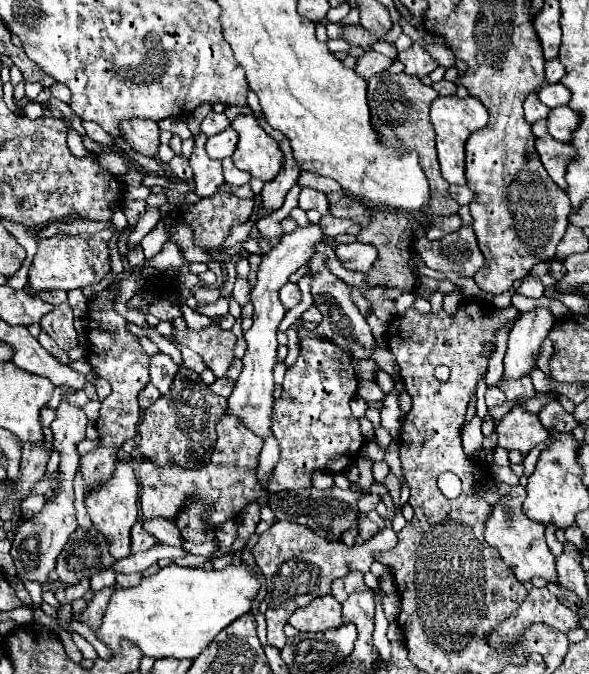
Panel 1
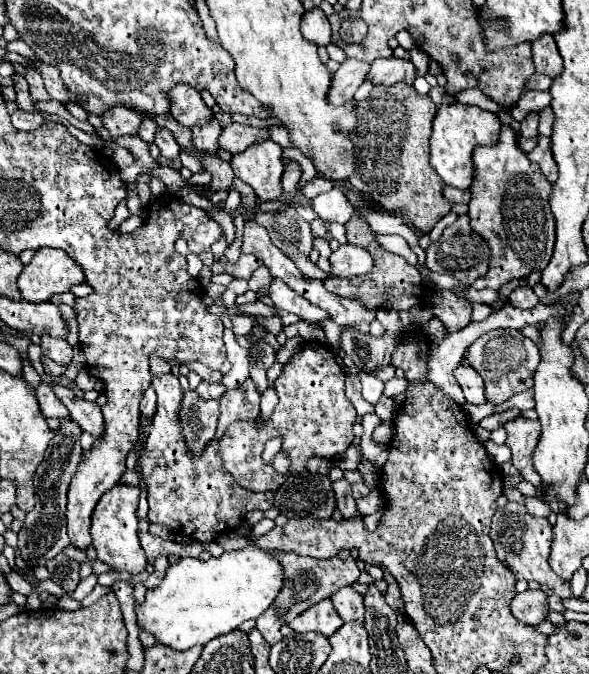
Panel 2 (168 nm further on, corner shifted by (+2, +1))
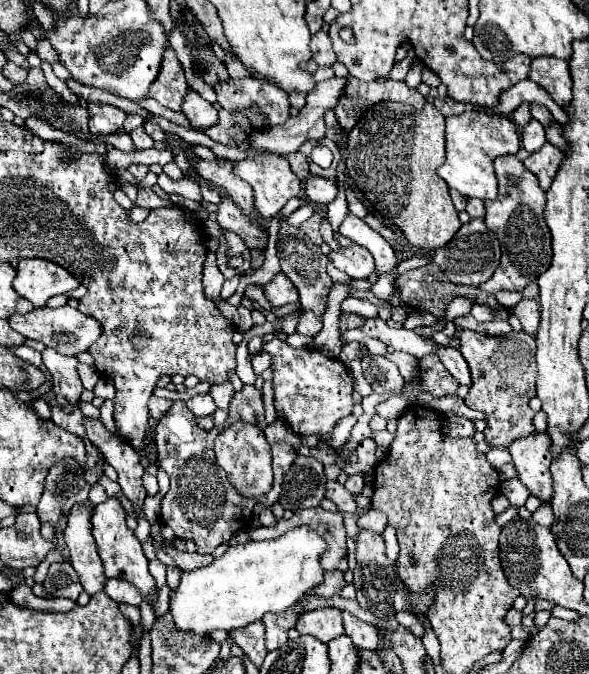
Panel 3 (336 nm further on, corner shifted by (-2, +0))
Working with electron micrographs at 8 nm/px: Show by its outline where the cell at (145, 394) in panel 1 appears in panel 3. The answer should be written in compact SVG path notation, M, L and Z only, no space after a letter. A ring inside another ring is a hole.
M152 396L152 398L150 398L150 404L148 404L148 410L150 410L150 416L152 416L154 420L160 420L160 418L168 412L170 406L172 406L170 400L164 400L164 398L156 398L156 396Z

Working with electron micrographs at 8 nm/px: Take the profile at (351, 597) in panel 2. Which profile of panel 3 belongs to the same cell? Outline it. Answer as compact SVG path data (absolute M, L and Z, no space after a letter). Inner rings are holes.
M344 614L344 628L346 628L346 636L352 638L352 642L358 648L366 648L366 650L378 650L380 646L380 638L378 638L378 630L372 630L372 626L358 622L356 616L352 614Z

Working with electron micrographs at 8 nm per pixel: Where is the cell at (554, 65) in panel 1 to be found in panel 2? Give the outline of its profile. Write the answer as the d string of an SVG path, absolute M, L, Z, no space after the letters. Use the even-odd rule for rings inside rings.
M534 73L534 75L532 75L530 79L528 79L528 83L526 83L526 89L536 89L536 91L548 91L550 83L552 83L552 79L550 79L548 75L544 75L544 73Z

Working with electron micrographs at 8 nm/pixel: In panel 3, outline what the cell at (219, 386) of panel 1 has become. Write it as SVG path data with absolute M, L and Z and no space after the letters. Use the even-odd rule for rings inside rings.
M204 394L204 396L194 396L190 400L186 400L186 406L188 410L198 418L198 416L210 416L216 406L214 406L214 400L210 398L210 394Z

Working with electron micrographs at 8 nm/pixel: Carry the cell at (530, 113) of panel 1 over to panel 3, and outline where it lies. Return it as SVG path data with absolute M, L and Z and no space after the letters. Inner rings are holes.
M530 120L528 126L522 130L522 146L528 150L528 152L536 152L540 150L542 146L546 144L546 138L544 138L544 126L536 120Z

